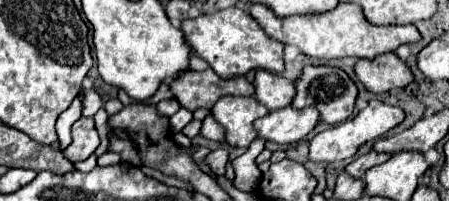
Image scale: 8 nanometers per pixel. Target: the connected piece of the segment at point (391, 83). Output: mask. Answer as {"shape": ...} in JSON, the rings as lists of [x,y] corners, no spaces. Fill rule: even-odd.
{"shape":[[[384,53],[374,59],[360,59],[354,69],[362,85],[372,93],[402,89],[414,79],[410,67],[396,53]]]}

